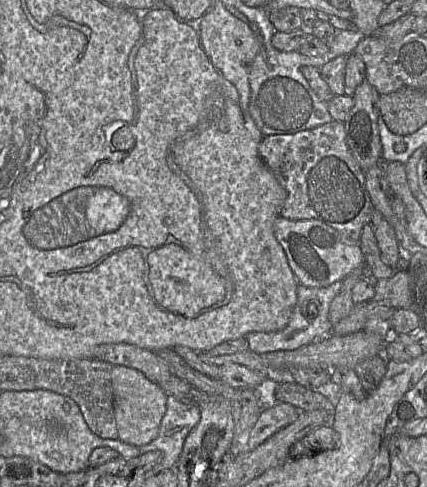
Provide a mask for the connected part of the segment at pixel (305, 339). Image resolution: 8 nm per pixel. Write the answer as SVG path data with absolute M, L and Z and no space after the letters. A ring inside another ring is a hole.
M342 281L321 288L309 288L299 284L297 304L288 325L277 332L251 332L247 334L245 338L249 344L249 349L260 355L272 351L294 350L332 334L333 325L329 320L329 309L341 287Z

